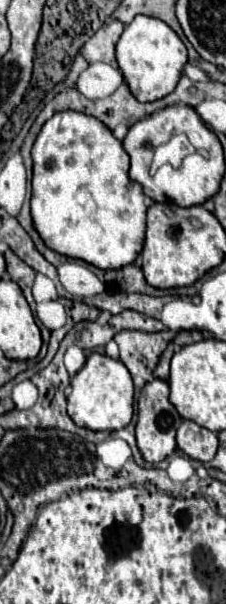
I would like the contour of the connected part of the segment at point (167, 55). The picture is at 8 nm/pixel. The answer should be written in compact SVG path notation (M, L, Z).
M136 16L124 28L116 44L116 58L132 94L140 102L154 102L168 96L176 88L182 70L188 62L188 50L178 38L178 34L162 20L150 16Z

